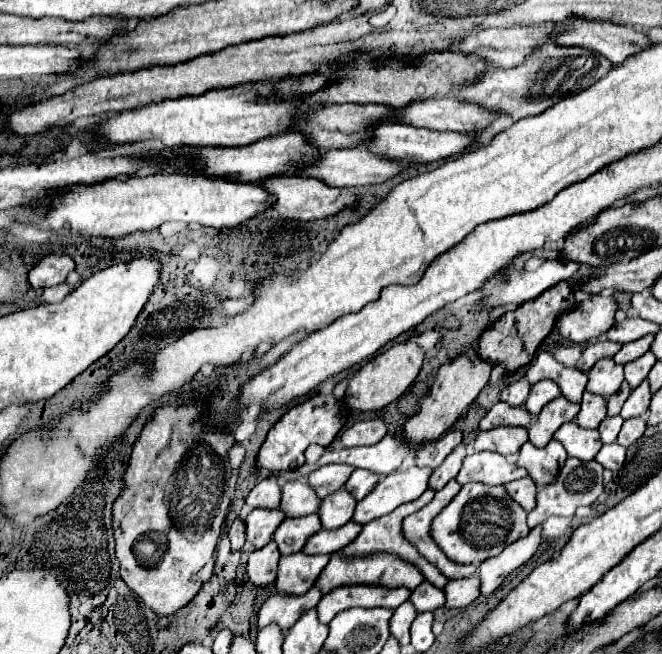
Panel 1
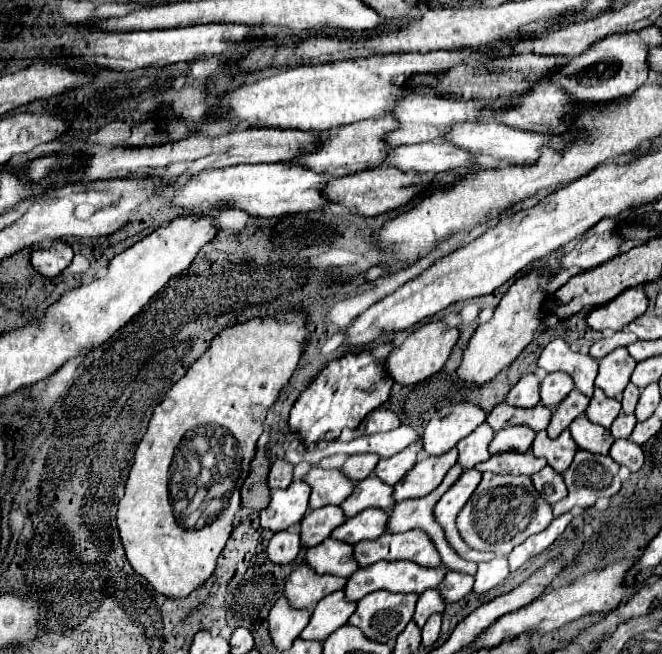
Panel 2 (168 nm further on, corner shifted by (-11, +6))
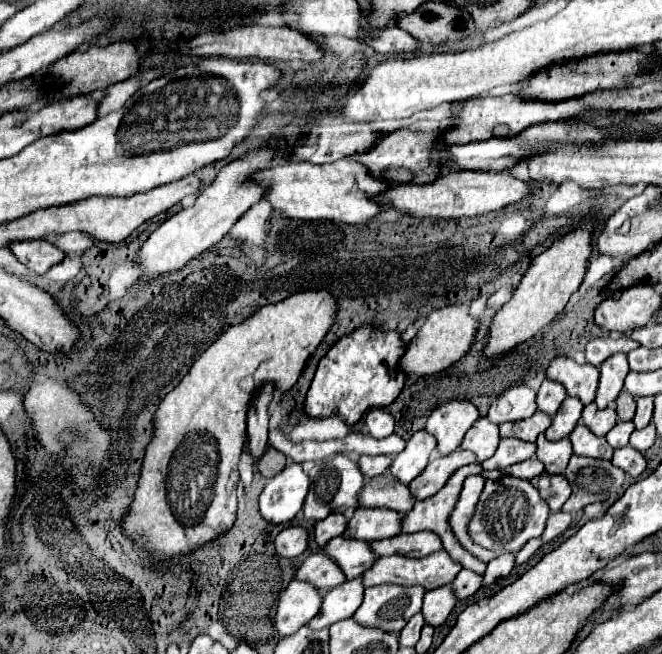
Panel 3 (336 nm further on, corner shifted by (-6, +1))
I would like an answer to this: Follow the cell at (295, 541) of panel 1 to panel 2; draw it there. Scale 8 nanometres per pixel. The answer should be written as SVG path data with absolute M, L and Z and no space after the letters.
M323 506L319 510L311 510L301 520L301 544L309 548L317 546L343 522L345 514L339 506Z

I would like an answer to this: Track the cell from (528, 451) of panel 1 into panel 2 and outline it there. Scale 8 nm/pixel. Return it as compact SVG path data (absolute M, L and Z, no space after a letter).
M569 430L561 432L561 436L555 440L551 440L545 432L539 432L531 448L531 452L535 456L543 456L557 474L563 474L571 466L575 450L577 450L577 444L573 442Z

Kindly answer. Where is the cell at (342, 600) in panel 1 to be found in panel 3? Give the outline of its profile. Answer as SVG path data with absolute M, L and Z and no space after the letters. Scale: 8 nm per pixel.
M436 551L422 559L410 559L402 555L380 557L366 573L364 587L374 587L382 583L396 585L422 585L424 589L436 589L446 583L452 583L462 569L460 563L454 563L446 551Z

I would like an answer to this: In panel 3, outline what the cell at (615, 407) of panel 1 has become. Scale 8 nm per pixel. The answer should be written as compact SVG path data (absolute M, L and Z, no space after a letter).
M622 391L616 399L616 411L618 411L618 419L620 421L630 421L634 417L636 411L636 401L628 391Z

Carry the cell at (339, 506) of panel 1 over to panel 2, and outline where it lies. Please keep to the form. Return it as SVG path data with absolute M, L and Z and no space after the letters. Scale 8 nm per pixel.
M369 476L355 484L355 492L341 504L341 510L347 518L363 512L365 508L393 508L393 488L383 484L379 478Z

